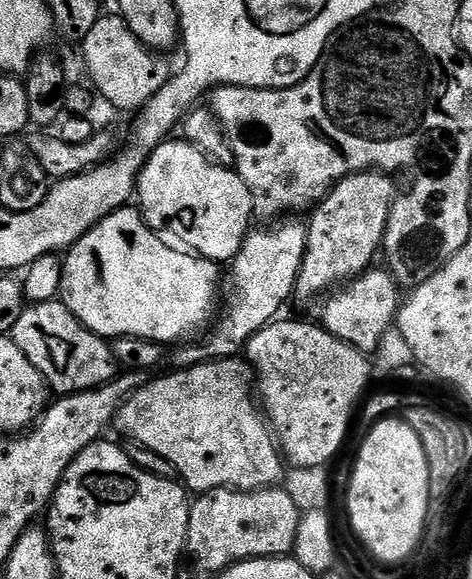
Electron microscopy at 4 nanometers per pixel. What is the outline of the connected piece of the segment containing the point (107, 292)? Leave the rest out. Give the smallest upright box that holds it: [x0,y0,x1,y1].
[61,205,220,345]

